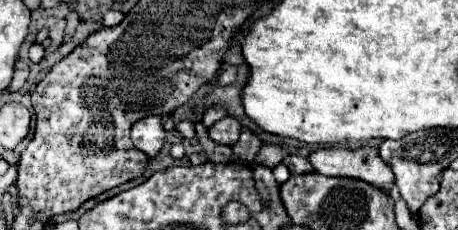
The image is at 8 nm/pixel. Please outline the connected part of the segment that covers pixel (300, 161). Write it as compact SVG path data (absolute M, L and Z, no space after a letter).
M288 156L284 162L288 164L288 170L290 170L292 174L312 172L312 164L310 164L310 162L306 162L306 158L302 158L302 156Z

